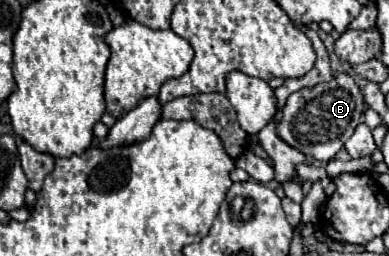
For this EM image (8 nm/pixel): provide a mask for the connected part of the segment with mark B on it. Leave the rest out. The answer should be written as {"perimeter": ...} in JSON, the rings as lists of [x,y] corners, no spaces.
{"perimeter":[[[348,73],[334,75],[332,81],[318,83],[310,89],[300,89],[288,97],[284,115],[278,127],[278,135],[304,155],[312,155],[318,161],[330,161],[348,141],[364,115],[364,95]]]}

